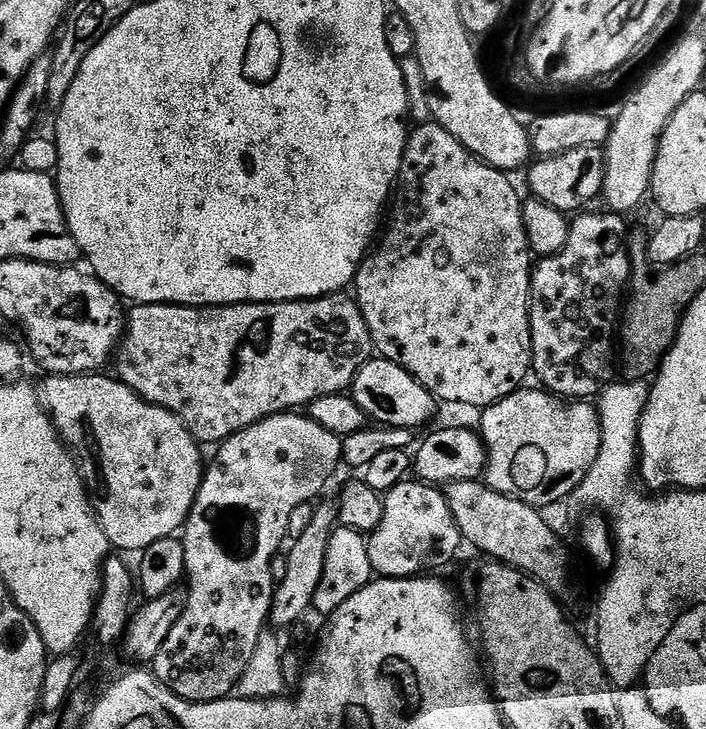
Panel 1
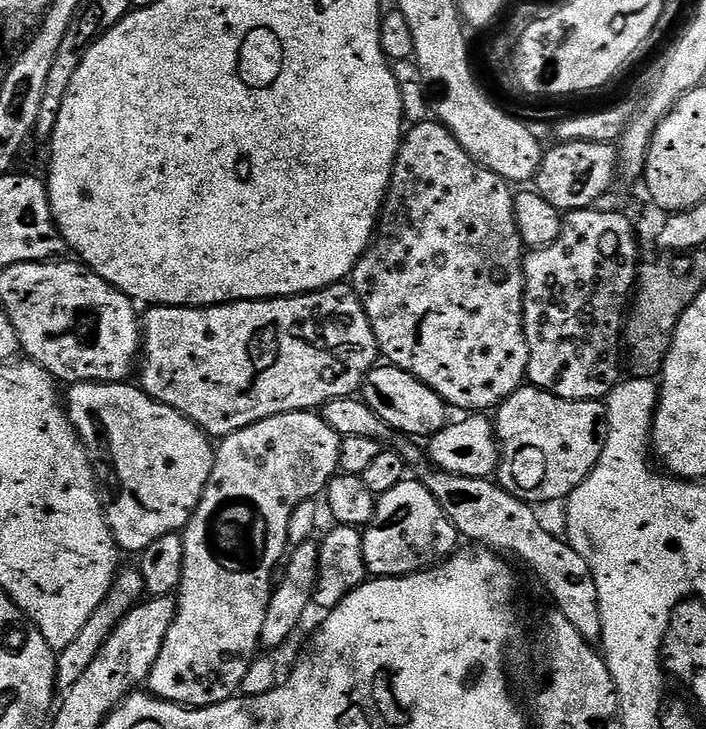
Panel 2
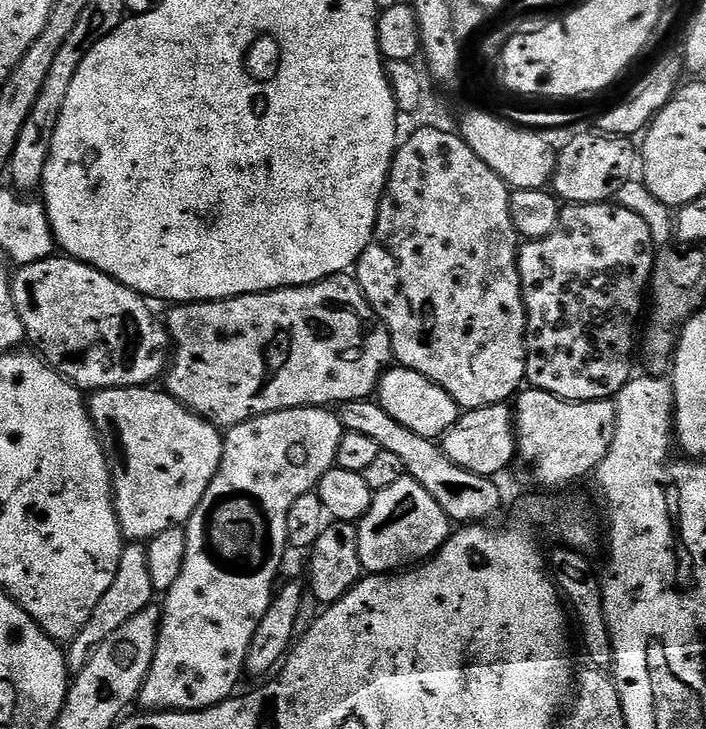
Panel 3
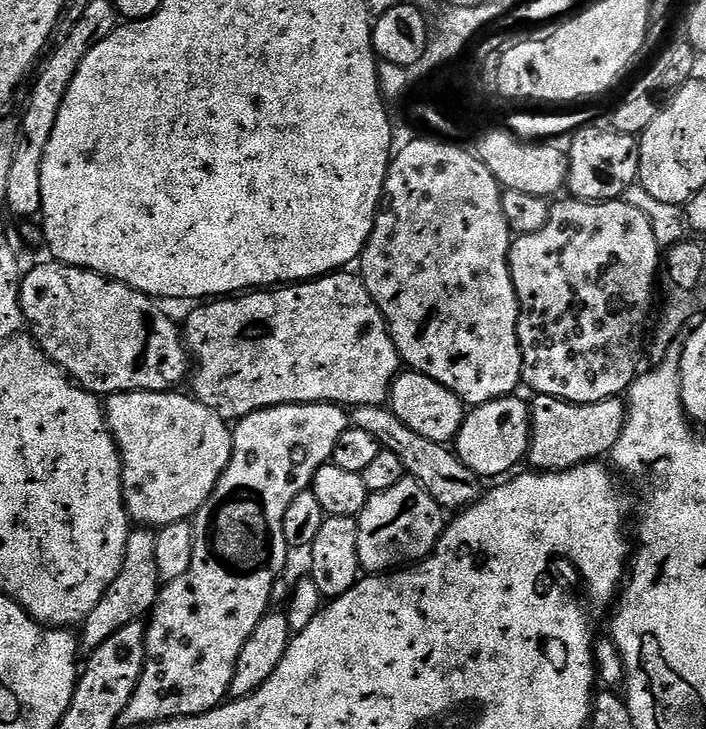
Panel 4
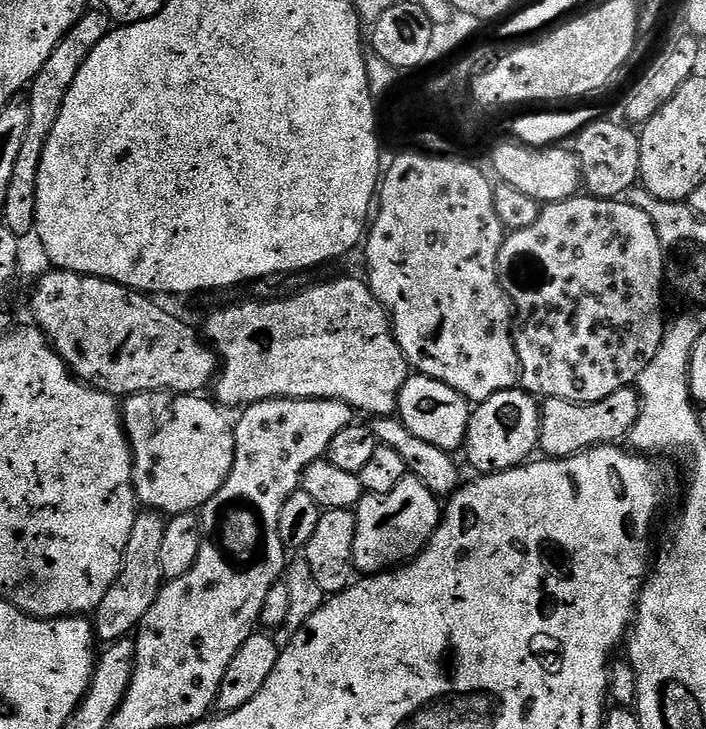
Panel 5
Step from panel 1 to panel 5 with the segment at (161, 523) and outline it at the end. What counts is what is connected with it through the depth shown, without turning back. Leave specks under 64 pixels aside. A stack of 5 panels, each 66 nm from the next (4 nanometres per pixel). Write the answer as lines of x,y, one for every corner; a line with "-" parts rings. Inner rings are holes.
135,392
133,396
127,397
122,404
122,415
124,418
124,432
128,435
128,443
132,446
132,485
136,491
136,499
145,509
151,510
153,512
159,512
165,517
171,518
173,516
187,516
189,514
195,513
197,510
203,509
206,502
210,502
210,498
214,498
214,494
218,494
218,490
222,490
222,486
226,482
226,478
230,474
230,470
234,466
234,450
236,449
236,434
234,431
233,421
230,419
227,420
223,416
225,413
221,411
219,407
211,399
203,400
205,397
200,394
173,394
170,392

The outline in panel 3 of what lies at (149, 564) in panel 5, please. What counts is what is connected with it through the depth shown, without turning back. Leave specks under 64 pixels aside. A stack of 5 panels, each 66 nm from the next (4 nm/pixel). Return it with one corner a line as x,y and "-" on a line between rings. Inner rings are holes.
128,542
124,545
124,553
118,562
118,574
114,574
114,582
110,582
110,590
102,594
98,606
94,606
94,614
86,621
86,626
67,645
66,655
68,657
69,673
75,674
82,670
86,654
93,652
122,622
134,618
138,610
149,607
153,603
154,589
150,578
150,566
148,565
148,550
143,543

